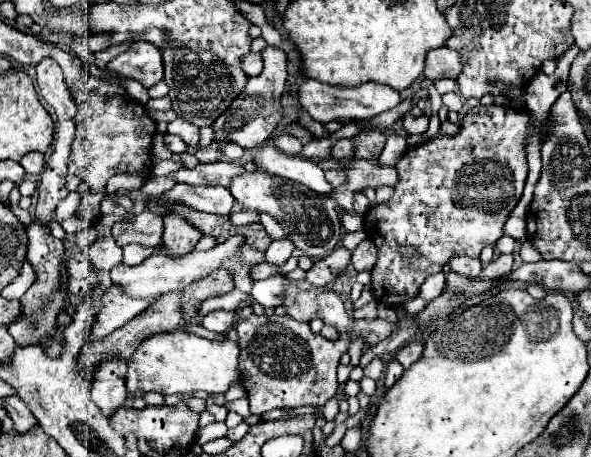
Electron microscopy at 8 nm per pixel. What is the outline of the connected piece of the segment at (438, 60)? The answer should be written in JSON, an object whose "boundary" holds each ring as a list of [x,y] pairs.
{"boundary":[[[449,47],[433,49],[427,53],[427,63],[425,63],[425,77],[427,79],[457,79],[463,69],[463,59],[457,55],[457,51]]]}

